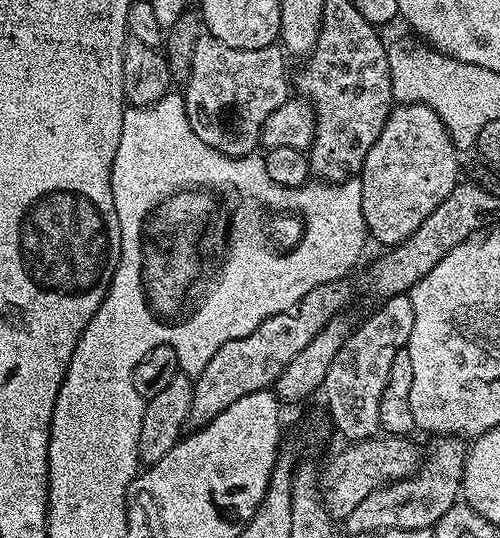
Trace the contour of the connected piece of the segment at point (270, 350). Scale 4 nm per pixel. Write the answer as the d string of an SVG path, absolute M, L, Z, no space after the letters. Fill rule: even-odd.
M342 280L316 286L307 296L303 296L296 312L271 316L263 320L255 332L239 340L227 340L227 344L223 344L223 348L211 356L205 371L196 375L188 425L193 428L206 426L215 420L215 416L219 416L219 412L231 408L235 400L243 400L243 396L251 396L251 392L270 389L283 368L287 368L287 364L291 364L291 360L295 360L295 356L299 356L299 352L303 352L303 348L307 348L315 336L319 336L321 329L332 318L344 311L341 309L349 302L347 283Z

